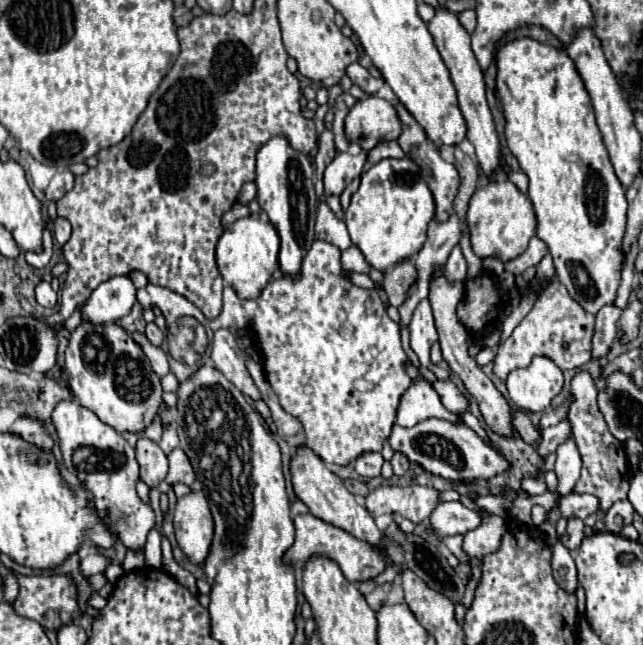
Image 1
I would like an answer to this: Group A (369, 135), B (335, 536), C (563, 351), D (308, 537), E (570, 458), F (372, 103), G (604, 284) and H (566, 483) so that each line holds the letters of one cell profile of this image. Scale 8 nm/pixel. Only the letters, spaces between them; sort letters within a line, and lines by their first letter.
A F
B D
C
E H
G

